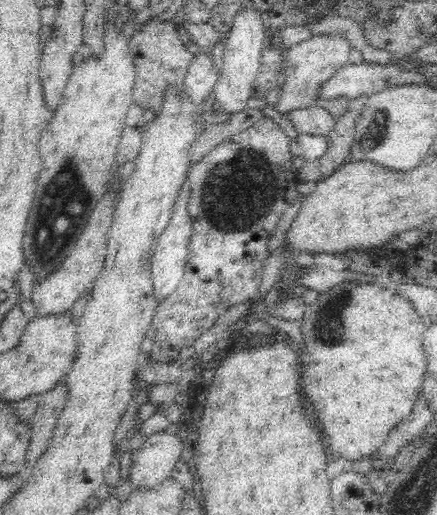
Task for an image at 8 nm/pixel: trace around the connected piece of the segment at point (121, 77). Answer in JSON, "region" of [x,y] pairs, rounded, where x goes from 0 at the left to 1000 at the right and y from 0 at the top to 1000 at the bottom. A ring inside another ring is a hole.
{"region":[[[275,45],[243,49],[236,64],[238,103],[229,111],[206,107],[197,120],[172,124],[142,186],[142,208],[124,216],[119,235],[96,254],[92,266],[92,297],[96,297],[96,332],[87,344],[82,386],[69,410],[69,425],[59,437],[59,456],[50,464],[55,511],[64,511],[80,544],[101,542],[114,528],[128,526],[153,491],[169,483],[165,470],[174,456],[192,449],[211,406],[238,379],[238,355],[254,344],[252,326],[263,313],[270,280],[288,245],[291,216],[304,202],[302,181],[311,157],[311,128],[300,111],[295,76],[279,66]]]}

